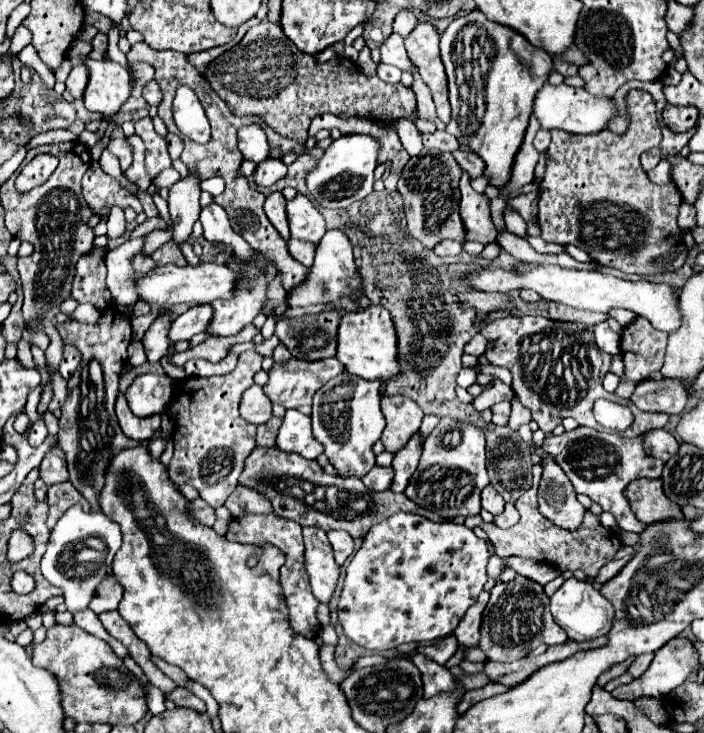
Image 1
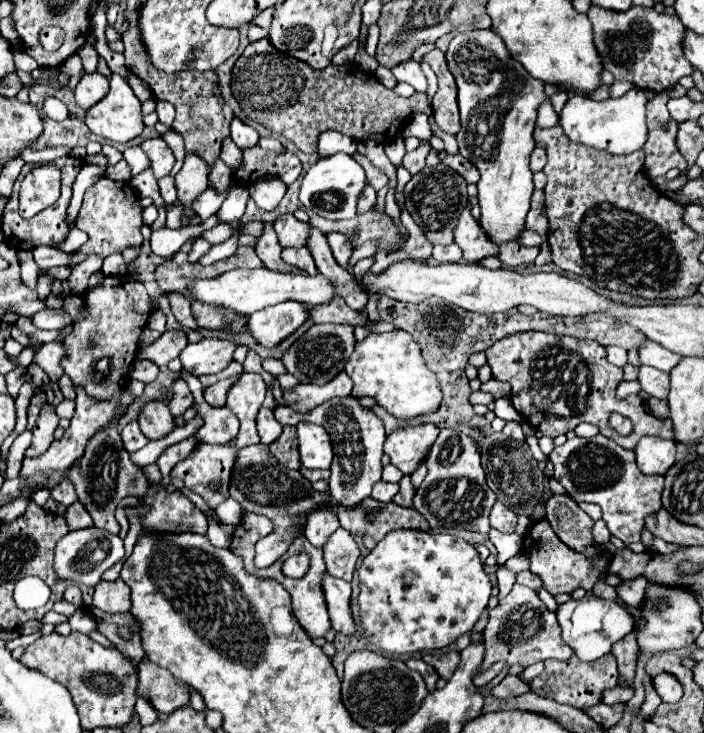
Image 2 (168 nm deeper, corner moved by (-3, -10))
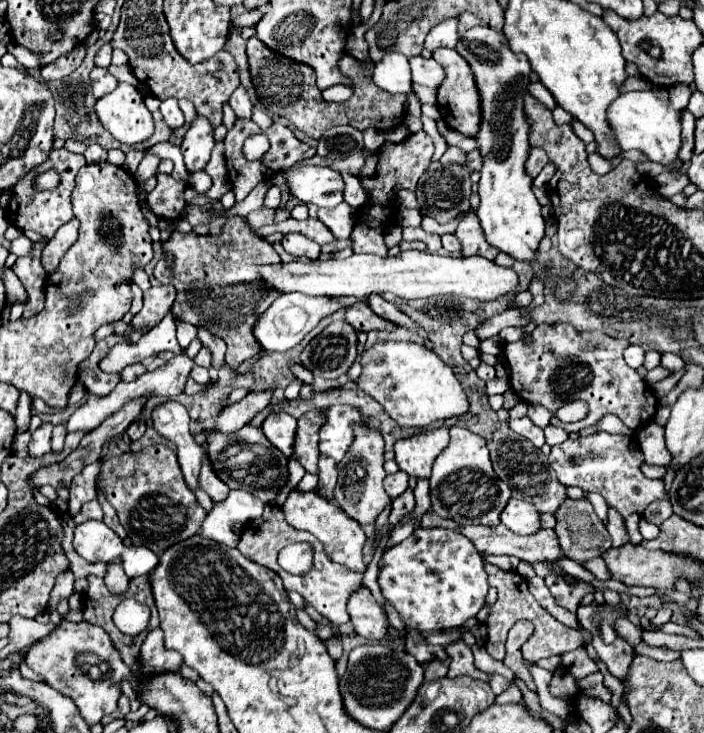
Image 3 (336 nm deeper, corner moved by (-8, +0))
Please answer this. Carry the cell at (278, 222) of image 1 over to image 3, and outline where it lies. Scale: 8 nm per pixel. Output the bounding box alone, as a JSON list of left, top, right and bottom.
[253,218,332,246]

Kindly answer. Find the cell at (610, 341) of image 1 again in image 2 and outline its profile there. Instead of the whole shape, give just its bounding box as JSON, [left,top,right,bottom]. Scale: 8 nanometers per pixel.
[607,346,627,368]

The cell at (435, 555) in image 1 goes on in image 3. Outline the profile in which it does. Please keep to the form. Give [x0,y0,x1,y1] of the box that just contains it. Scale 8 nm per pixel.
[378,526,490,634]

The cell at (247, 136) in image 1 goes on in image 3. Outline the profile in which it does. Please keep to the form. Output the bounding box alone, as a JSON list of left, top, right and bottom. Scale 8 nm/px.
[230,86,252,118]

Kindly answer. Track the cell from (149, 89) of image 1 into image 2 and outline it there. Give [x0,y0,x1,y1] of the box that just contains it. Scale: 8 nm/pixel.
[157,100,175,126]

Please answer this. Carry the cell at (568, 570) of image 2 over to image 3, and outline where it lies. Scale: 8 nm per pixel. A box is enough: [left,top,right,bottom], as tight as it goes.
[546,562,596,612]

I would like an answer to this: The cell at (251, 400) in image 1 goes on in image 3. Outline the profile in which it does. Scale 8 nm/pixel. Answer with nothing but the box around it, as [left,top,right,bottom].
[262,412,296,456]

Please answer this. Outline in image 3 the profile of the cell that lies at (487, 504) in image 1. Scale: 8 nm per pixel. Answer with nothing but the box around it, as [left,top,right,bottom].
[500,498,540,536]

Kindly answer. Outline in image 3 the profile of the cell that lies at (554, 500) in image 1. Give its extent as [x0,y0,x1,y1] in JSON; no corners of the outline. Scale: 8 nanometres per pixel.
[554,498,610,560]

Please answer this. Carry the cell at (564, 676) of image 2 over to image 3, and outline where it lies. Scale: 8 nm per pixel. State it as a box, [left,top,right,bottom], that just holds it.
[560,646,600,680]

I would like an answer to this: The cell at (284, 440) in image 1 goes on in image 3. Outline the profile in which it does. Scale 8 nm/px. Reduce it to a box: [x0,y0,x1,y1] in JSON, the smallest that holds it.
[318,406,364,462]

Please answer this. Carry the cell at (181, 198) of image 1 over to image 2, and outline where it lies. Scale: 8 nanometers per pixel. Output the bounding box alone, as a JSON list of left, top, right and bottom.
[175,154,209,206]

